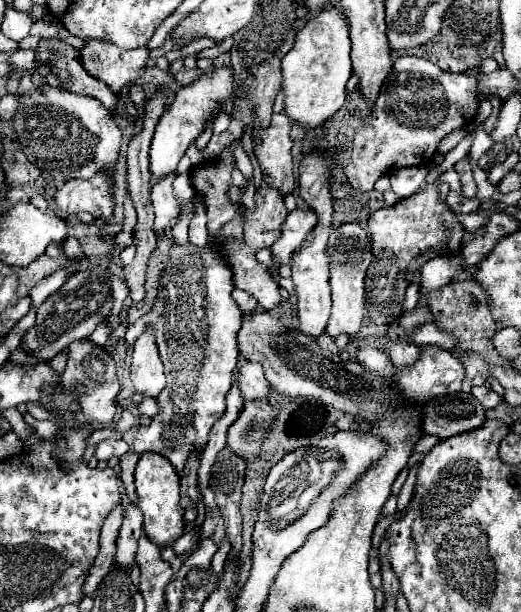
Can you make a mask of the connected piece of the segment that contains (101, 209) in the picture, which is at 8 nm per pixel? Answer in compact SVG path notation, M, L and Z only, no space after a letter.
M70 179L56 193L54 201L60 211L80 213L88 211L94 219L108 219L112 215L112 183L92 179Z

